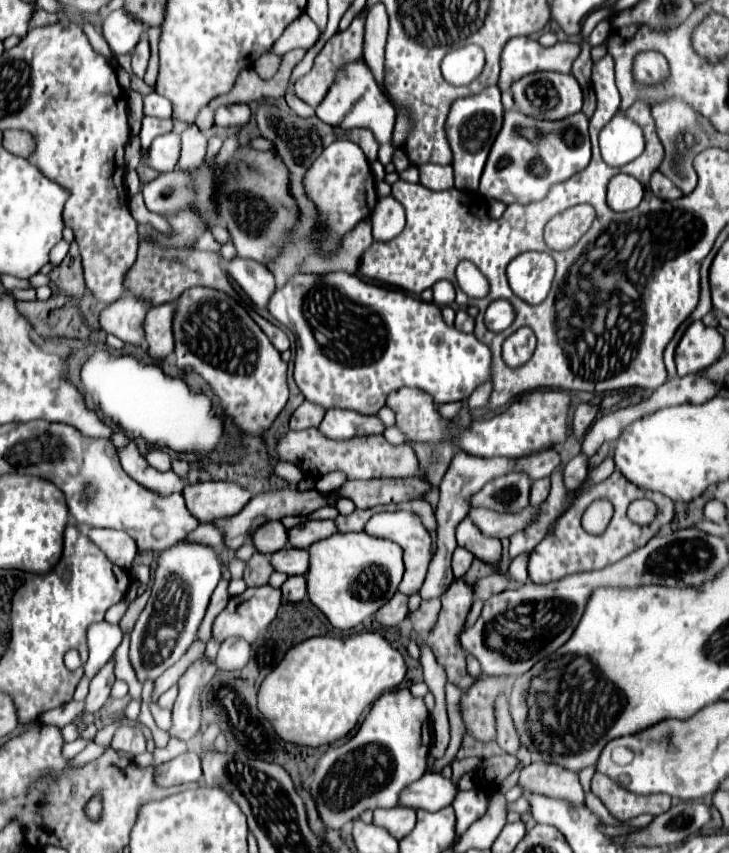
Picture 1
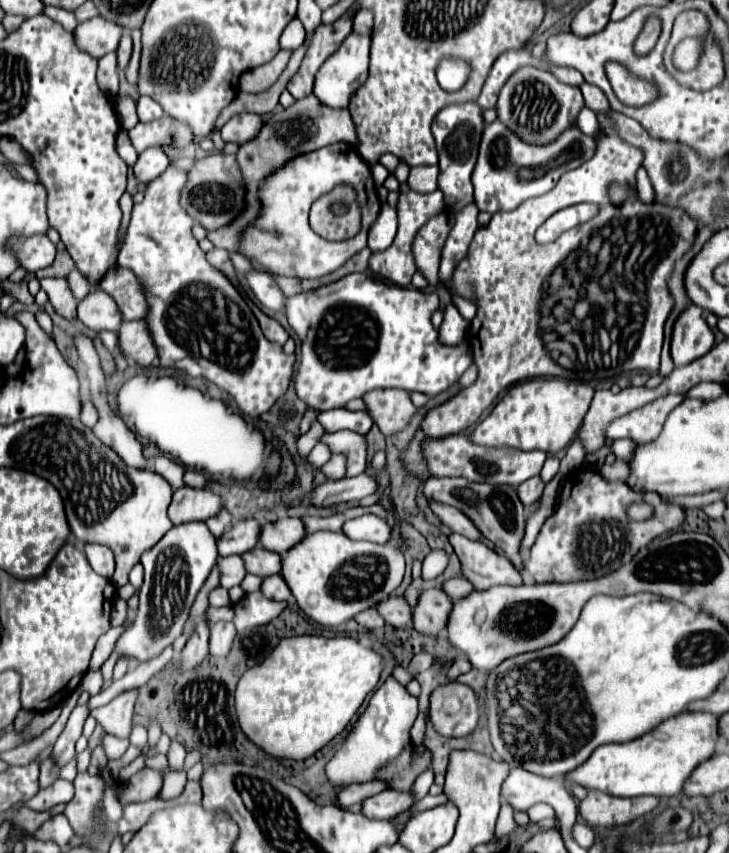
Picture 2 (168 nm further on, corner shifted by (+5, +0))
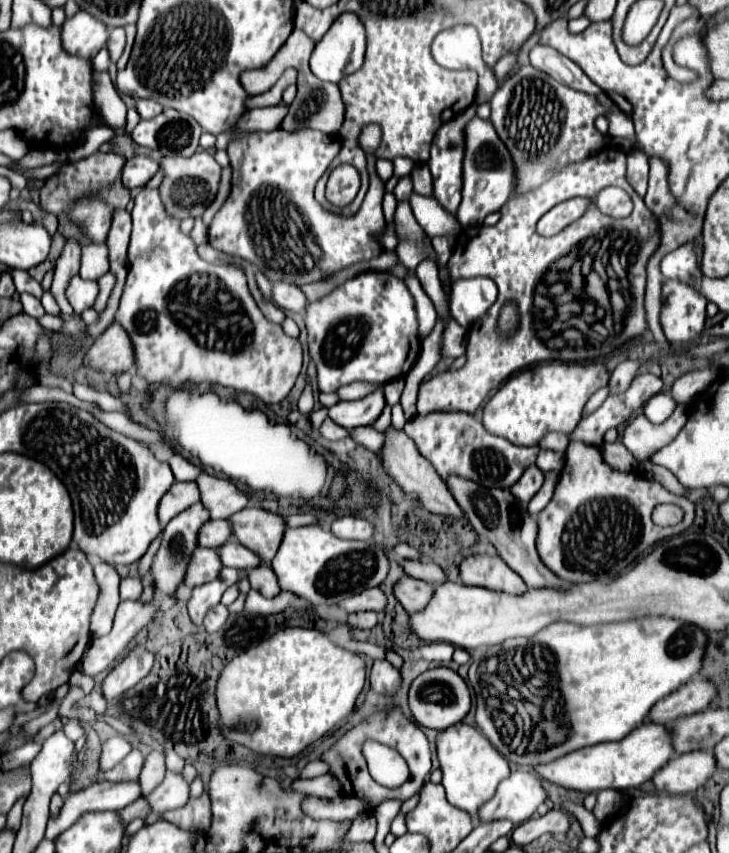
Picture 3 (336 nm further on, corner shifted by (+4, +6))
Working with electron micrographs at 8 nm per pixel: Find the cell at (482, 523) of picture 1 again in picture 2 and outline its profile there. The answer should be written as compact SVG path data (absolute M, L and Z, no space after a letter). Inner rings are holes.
M430 503L430 507L432 507L434 515L444 525L448 525L454 533L460 533L460 535L464 535L468 539L476 539L476 541L482 537L480 529L470 519L466 519L466 515L462 511L458 511L456 507L450 507L450 505L444 505L444 503Z

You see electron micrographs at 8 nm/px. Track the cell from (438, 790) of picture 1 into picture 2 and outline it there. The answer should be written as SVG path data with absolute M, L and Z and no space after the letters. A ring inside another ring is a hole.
M386 789L374 797L368 797L362 803L362 813L370 815L372 819L394 819L398 815L402 815L404 811L412 809L412 805L416 805L418 799L416 795L410 791L396 791L396 789Z

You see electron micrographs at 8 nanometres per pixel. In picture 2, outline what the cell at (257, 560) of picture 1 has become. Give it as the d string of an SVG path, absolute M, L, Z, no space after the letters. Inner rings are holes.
M234 555L234 557L218 557L218 565L220 565L220 571L222 571L222 577L220 577L220 585L230 589L230 587L236 587L244 581L246 577L246 565L244 565L244 559Z

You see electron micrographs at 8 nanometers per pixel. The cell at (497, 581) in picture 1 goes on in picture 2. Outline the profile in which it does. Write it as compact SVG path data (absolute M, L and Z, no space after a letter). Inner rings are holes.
M458 577L458 579L444 581L444 591L450 595L452 601L458 601L458 599L464 599L466 595L470 595L474 591L474 587L470 581L466 581L466 577Z

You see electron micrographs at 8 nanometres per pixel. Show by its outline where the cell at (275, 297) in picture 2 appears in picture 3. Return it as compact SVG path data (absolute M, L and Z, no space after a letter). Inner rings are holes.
M281 281L273 285L273 301L287 313L303 313L309 303L299 287Z

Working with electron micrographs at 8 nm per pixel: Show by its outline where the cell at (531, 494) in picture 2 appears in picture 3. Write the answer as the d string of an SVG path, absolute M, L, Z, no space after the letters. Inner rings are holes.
M531 465L531 467L525 469L523 477L511 487L511 493L513 493L519 501L529 503L531 497L541 489L541 485L543 485L543 473L541 473L535 465Z

